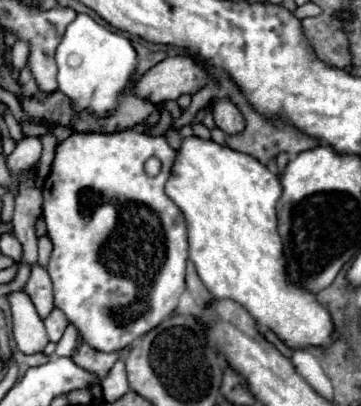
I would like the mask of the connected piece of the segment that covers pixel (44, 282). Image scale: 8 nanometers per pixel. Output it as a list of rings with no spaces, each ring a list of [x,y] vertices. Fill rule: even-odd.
[[[34,266],[32,268],[32,274],[28,278],[28,282],[24,284],[22,288],[24,294],[28,294],[28,298],[32,300],[38,316],[44,320],[54,304],[52,304],[52,282],[50,282],[50,276],[46,274],[46,270],[42,266]]]

